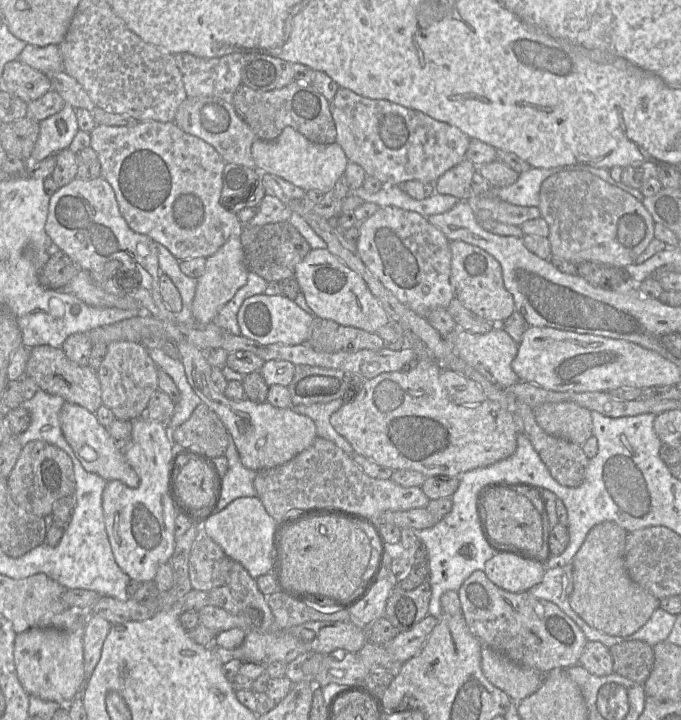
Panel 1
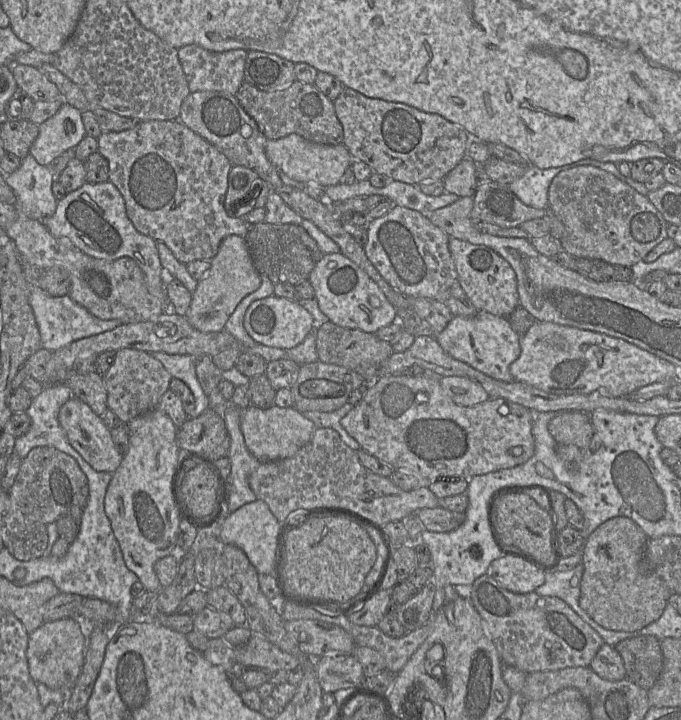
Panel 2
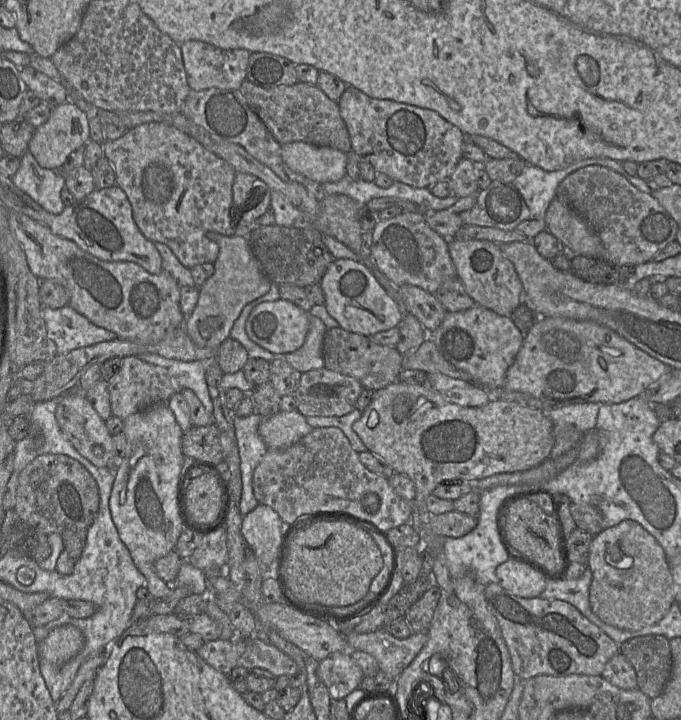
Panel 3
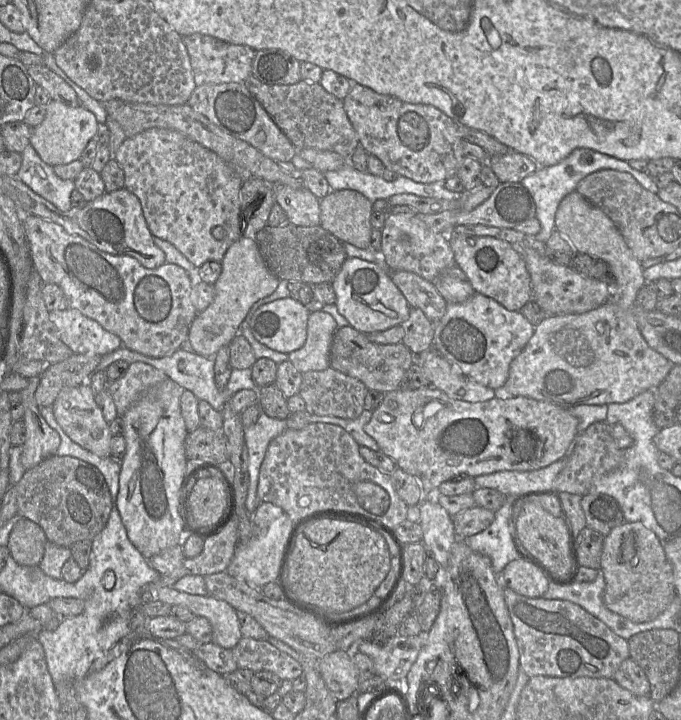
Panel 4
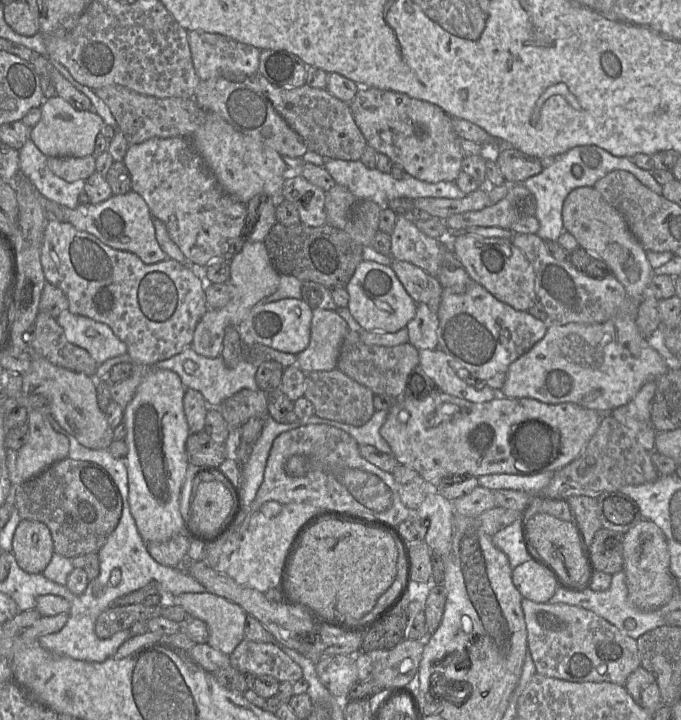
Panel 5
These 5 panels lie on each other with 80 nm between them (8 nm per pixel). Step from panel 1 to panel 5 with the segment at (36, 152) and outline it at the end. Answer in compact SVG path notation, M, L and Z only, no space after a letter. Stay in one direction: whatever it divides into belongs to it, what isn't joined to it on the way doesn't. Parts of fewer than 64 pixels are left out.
M59 96L45 99L41 105L41 119L32 128L30 139L47 157L86 157L93 154L95 141L105 125L97 114L76 110Z

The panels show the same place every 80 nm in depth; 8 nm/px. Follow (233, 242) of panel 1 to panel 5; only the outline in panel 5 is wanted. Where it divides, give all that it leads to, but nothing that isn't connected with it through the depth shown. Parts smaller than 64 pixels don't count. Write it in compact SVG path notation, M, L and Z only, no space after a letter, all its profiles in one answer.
M247 242L229 261L228 283L236 288L236 296L219 309L209 309L198 322L190 348L207 358L220 357L226 329L239 327L250 310L262 299L274 294L280 284L280 274L274 269L263 242Z

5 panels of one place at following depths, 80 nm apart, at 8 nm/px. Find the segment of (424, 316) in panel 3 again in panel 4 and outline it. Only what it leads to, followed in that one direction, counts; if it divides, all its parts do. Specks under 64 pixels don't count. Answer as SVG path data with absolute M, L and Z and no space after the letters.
M391 270L391 279L411 308L422 310L433 324L443 317L447 302L439 294L433 282L403 270Z

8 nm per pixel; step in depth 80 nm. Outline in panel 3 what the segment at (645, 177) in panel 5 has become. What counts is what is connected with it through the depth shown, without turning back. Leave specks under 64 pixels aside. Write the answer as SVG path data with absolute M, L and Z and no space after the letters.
M586 158L576 161L569 166L547 171L535 165L527 165L521 174L512 182L523 196L532 212L533 219L545 220L545 214L551 201L556 197L559 183L569 174L590 165L610 168L625 176L627 180L640 191L650 194L651 188L647 181L638 175L629 175L618 161L610 158Z

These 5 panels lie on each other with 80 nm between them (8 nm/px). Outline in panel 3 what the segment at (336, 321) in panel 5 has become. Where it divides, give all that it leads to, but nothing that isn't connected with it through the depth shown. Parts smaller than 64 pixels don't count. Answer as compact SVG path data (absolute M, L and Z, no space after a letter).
M311 315L304 344L294 352L283 354L281 358L300 373L323 368L323 340L326 331L327 327L323 321Z

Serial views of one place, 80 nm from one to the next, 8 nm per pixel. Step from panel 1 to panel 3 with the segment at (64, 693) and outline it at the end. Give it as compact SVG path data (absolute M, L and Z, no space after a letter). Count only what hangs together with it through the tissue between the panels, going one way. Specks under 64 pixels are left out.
M71 624L52 629L38 643L39 658L54 665L63 665L74 658L84 647L83 633Z

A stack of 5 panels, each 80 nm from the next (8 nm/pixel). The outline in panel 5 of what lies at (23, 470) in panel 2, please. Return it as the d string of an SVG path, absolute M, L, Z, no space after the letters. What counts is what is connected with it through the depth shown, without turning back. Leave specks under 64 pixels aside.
M69 457L58 461L36 475L14 487L15 508L25 520L35 520L45 524L51 533L56 554L66 558L97 553L107 542L117 527L122 515L123 499L113 478L100 465Z

